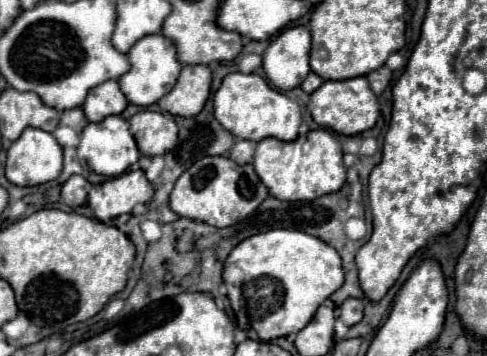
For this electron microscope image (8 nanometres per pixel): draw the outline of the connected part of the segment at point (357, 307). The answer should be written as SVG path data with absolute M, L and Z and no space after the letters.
M346 299L340 307L338 307L338 317L348 325L348 327L352 327L352 325L356 325L360 319L362 319L362 315L364 315L364 303L362 303L362 299Z

